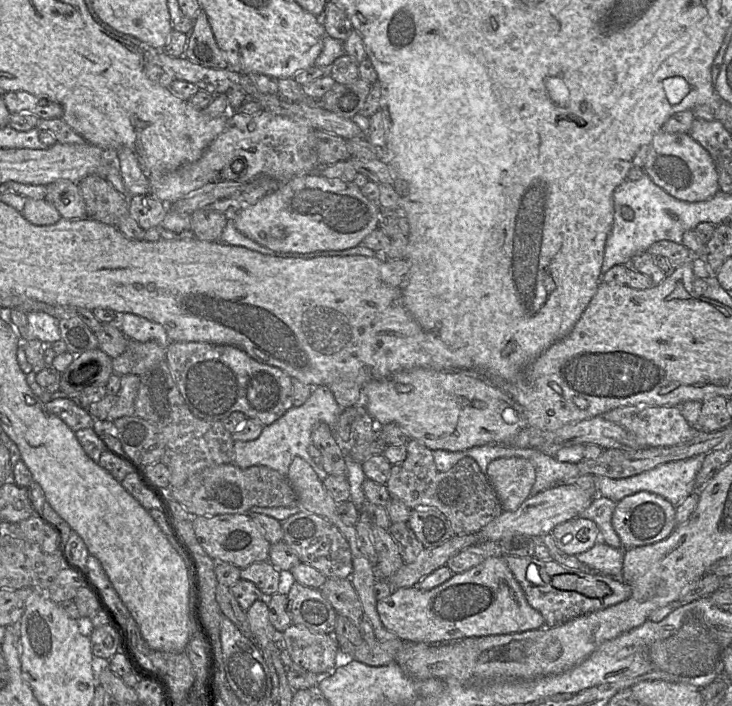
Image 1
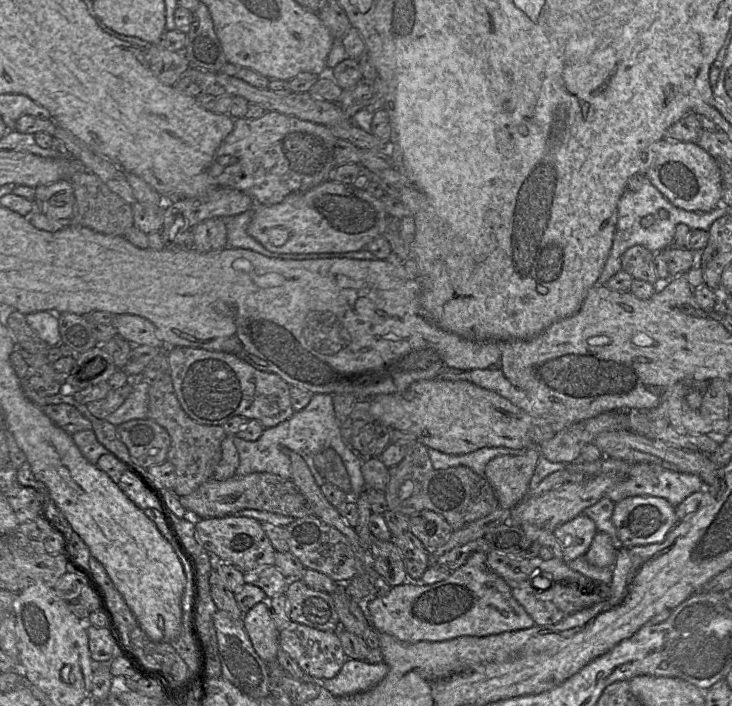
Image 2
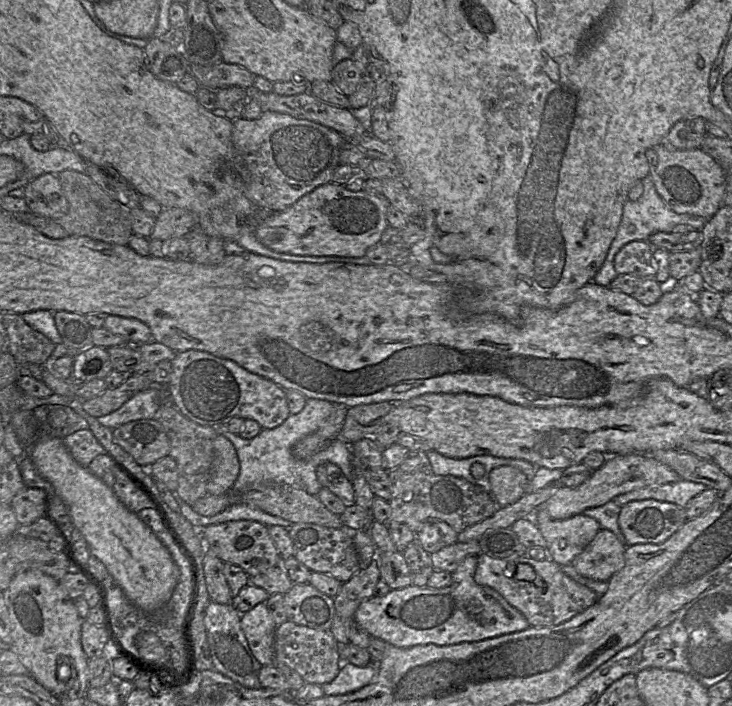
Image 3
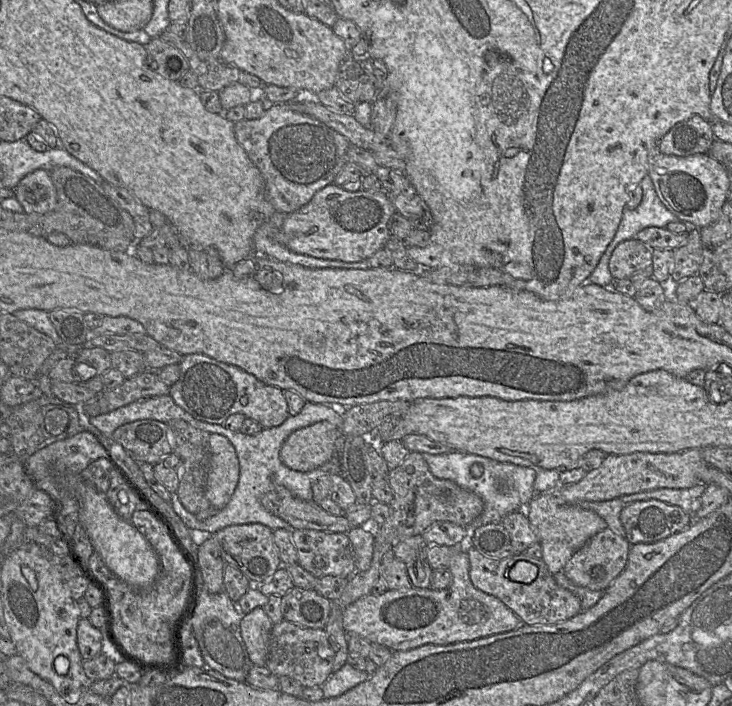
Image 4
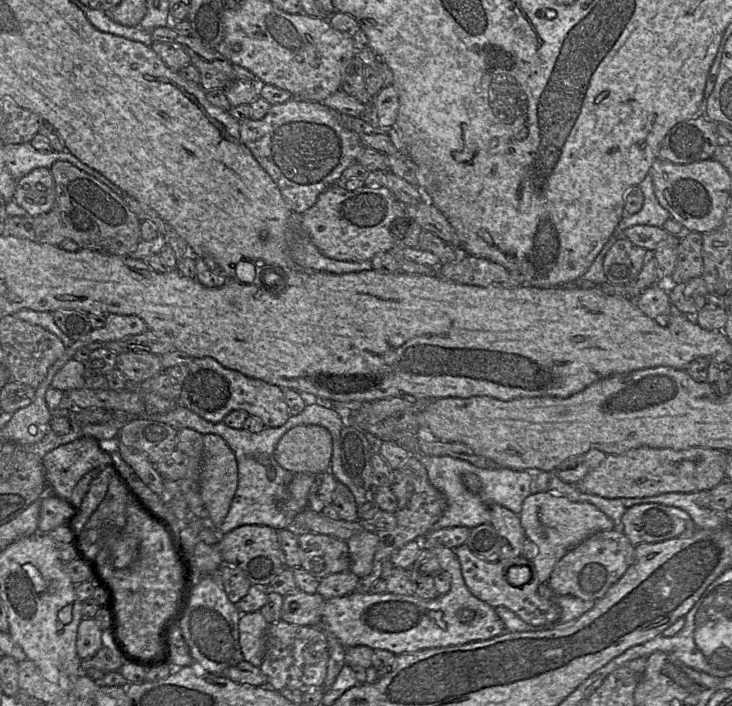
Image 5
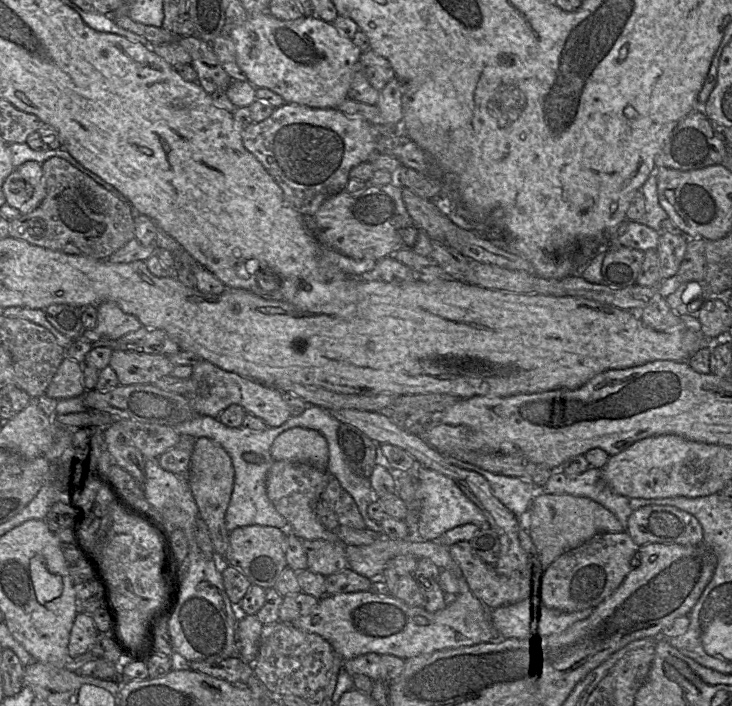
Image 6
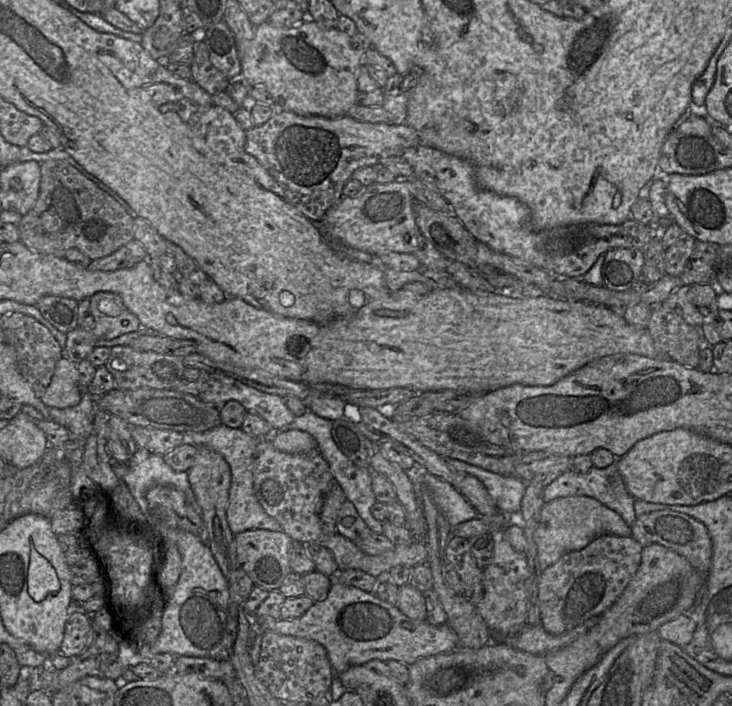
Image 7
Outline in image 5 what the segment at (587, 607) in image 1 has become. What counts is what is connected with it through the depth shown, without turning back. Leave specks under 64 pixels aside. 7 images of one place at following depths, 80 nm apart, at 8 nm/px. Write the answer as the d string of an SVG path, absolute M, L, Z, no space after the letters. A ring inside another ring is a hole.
M466 544L454 549L461 566L461 572L466 586L478 599L486 602L493 608L505 607L514 612L527 624L535 627L553 627L561 617L561 608L548 599L541 597L538 593L540 586L536 569L532 560L522 555L509 559L502 559L495 562L487 562L476 556ZM524 565L531 569L532 577L523 586L517 587L507 581L507 572L512 566Z

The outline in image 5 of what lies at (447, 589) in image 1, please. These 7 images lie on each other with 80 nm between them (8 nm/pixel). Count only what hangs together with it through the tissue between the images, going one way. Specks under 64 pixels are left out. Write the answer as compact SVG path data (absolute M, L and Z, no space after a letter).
M443 546L426 547L437 557L441 570L446 571L451 576L451 588L446 594L439 595L433 600L424 600L416 595L399 595L389 592L381 594L350 593L327 600L323 606L320 622L310 627L317 627L322 631L330 631L345 648L368 646L373 650L388 650L395 655L411 653L422 649L488 640L507 632L504 623L496 614L495 608L475 597L466 586L460 562L454 549Z

